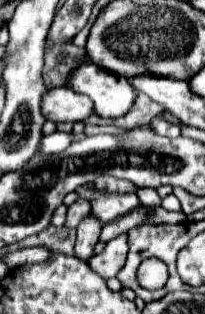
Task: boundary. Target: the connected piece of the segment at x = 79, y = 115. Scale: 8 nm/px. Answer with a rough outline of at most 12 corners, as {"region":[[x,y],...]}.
{"region":[[68,86],[50,88],[42,114],[52,122],[84,122],[92,100]]}

